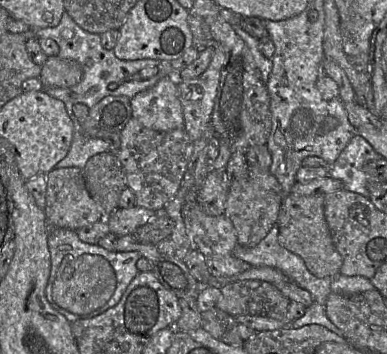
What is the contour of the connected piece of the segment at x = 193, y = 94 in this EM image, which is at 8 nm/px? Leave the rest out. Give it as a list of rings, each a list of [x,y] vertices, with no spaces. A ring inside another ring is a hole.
[[[220,45],[214,46],[214,54],[207,69],[198,77],[180,81],[177,98],[184,117],[184,129],[194,143],[211,127],[211,114],[224,63],[224,52]]]

